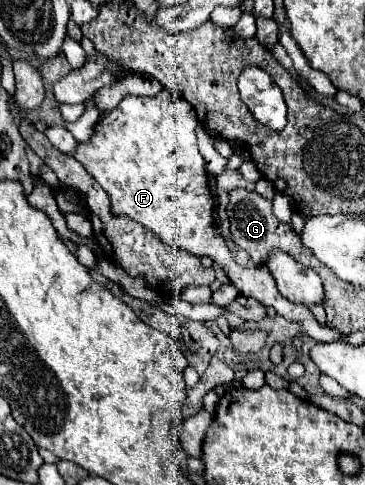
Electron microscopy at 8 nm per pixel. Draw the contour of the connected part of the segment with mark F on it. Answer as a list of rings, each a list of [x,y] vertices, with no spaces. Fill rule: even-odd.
[[[166,88],[156,96],[124,96],[116,108],[100,114],[92,138],[88,142],[78,142],[70,156],[76,158],[106,190],[114,214],[140,222],[170,246],[188,250],[194,256],[212,258],[222,266],[240,294],[256,298],[264,306],[272,306],[280,316],[298,322],[316,342],[344,338],[346,334],[322,326],[308,308],[286,302],[286,298],[278,294],[276,282],[266,266],[242,268],[232,260],[212,216],[216,204],[208,184],[206,162],[198,152],[196,126],[198,118],[194,108],[186,100],[172,102],[170,90]]]

